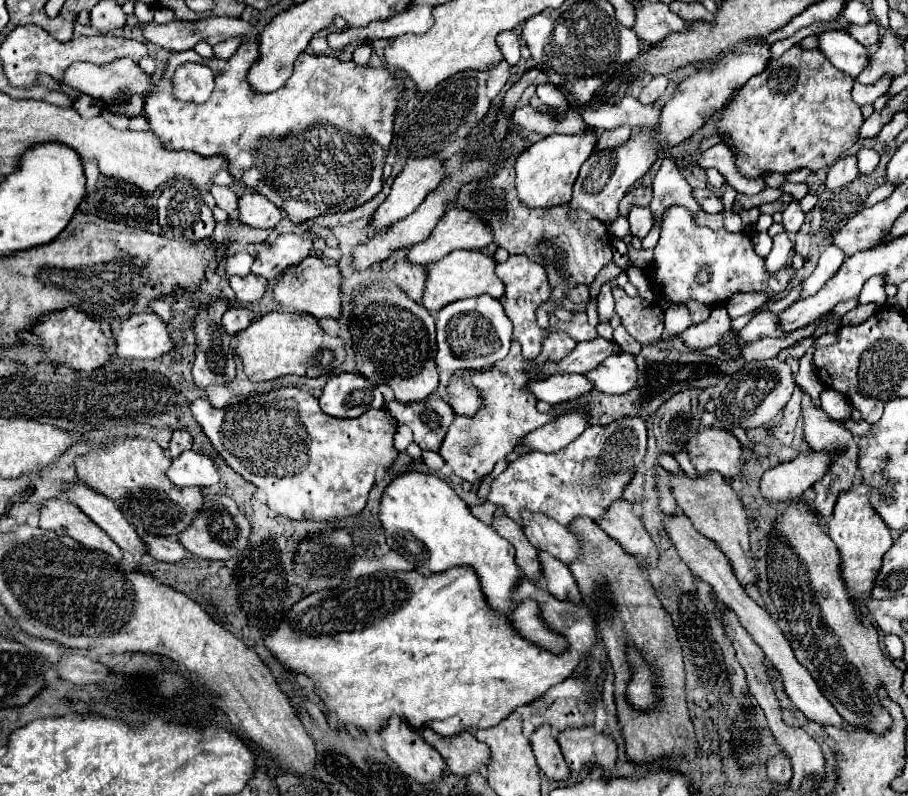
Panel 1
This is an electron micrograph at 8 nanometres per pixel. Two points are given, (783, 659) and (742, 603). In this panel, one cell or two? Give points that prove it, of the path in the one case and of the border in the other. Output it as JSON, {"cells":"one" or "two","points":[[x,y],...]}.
{"cells":"one","points":[[758,630]]}

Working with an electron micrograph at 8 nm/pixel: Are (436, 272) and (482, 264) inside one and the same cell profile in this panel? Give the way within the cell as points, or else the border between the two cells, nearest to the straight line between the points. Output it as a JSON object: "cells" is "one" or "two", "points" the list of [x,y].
{"cells":"one","points":[[455,276]]}

